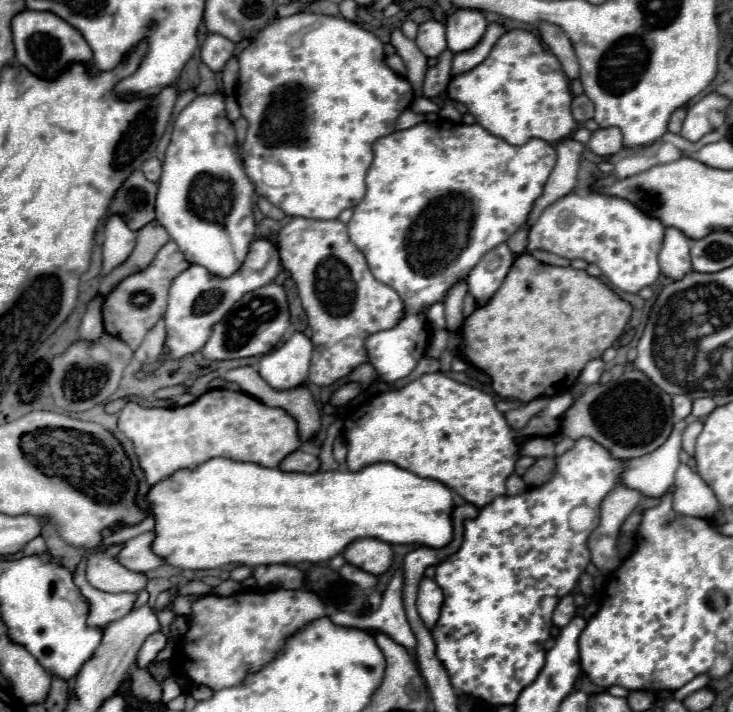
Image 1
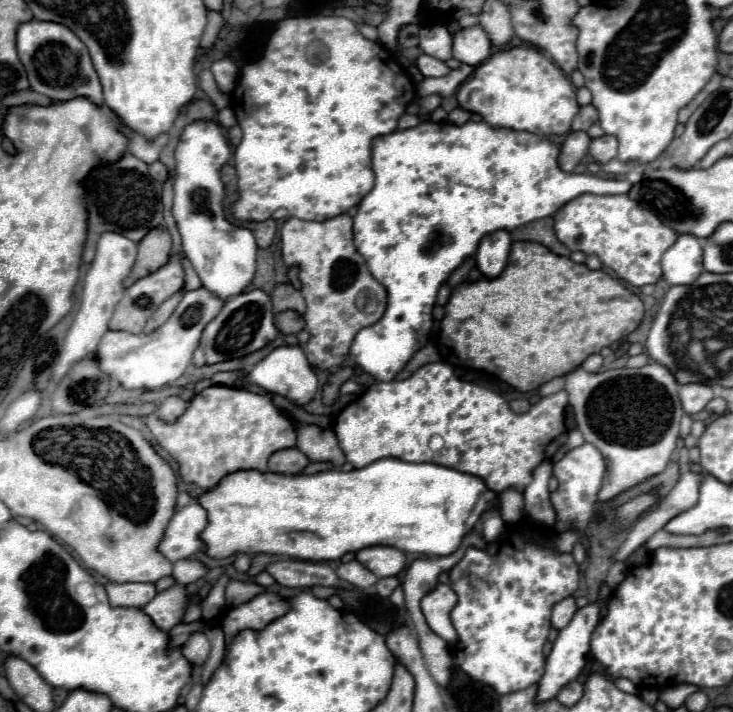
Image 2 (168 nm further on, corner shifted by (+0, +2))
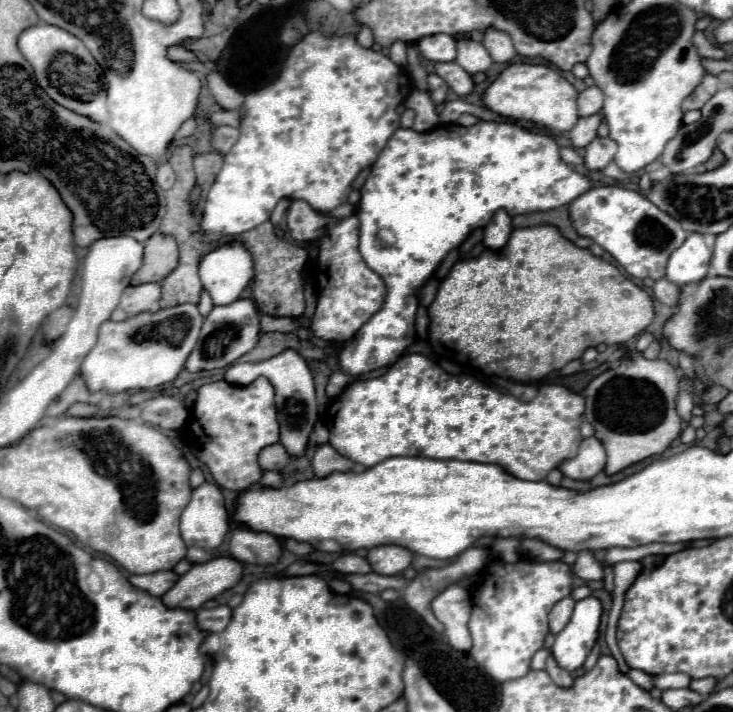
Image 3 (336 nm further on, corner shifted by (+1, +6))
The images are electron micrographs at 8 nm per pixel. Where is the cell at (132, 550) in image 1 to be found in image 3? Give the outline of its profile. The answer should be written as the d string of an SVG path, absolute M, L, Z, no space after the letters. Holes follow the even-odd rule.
M203 482L193 490L191 502L181 514L181 538L187 546L217 548L229 532L229 514L217 484Z

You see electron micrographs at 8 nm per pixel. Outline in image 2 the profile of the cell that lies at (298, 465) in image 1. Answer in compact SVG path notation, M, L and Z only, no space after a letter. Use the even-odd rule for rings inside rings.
M288 448L288 450L278 450L270 456L268 460L268 470L276 474L298 474L308 466L308 458L298 450L298 448Z

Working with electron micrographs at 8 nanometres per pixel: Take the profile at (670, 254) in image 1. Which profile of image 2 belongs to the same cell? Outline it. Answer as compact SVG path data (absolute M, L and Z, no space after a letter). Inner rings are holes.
M690 234L678 236L676 244L662 256L662 272L670 286L692 284L704 272L700 240Z

